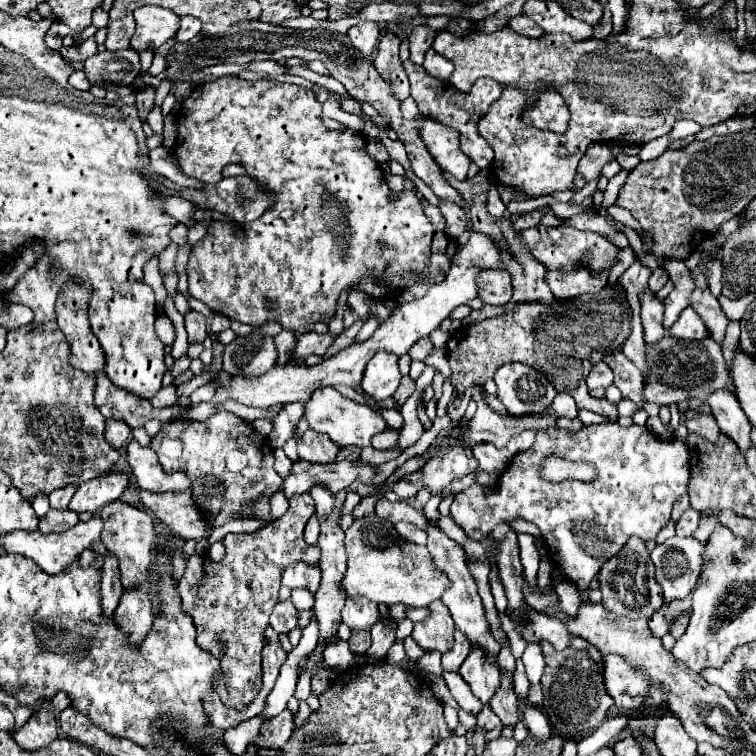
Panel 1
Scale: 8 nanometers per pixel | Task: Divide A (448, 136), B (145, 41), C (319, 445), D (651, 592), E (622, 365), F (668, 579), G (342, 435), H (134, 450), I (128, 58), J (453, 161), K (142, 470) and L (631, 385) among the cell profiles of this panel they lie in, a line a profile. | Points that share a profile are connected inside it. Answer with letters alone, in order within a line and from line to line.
A J
B
C
D
E L
F
G
H K
I

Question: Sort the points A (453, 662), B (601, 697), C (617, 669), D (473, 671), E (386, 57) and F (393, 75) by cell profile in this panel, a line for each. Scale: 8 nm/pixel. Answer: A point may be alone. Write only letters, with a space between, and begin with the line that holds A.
A
B
C
D
E F

